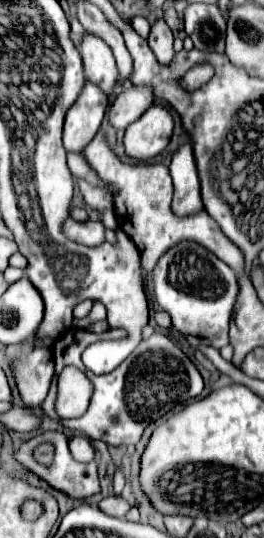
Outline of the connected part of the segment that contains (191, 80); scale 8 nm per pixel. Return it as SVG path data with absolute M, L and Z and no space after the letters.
M210 63L195 66L182 77L182 87L188 89L188 91L194 91L194 89L202 87L206 81L210 81L212 75L214 75L214 67Z

